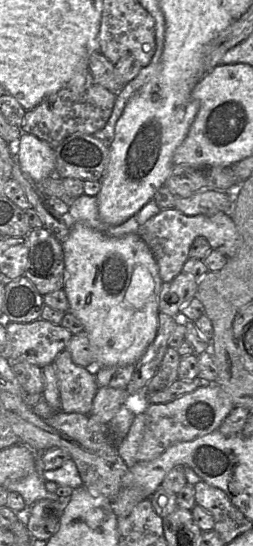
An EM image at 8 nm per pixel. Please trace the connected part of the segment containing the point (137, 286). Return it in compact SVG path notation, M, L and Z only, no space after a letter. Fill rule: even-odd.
M83 223L72 224L67 238L62 242L62 246L65 264L63 289L67 295L70 312L84 324L85 332L87 333L92 346L96 365L100 367L135 365L154 341L159 324L159 298L163 281L159 276L158 266L150 249L141 239L139 234L114 238L93 230Z

